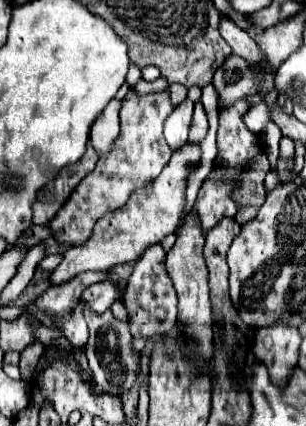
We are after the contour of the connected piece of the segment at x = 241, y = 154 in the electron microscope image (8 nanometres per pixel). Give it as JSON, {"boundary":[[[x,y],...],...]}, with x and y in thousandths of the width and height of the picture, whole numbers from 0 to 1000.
{"boundary":[[[775,237],[768,246],[729,256],[716,265],[716,308],[709,308],[709,350],[716,350],[716,369],[722,383],[696,392],[696,401],[676,411],[676,420],[663,425],[644,472],[637,472],[637,495],[657,509],[657,528],[663,538],[690,538],[696,528],[709,528],[729,509],[768,509],[768,472],[761,472],[761,448],[775,444],[768,434],[781,434],[781,420],[807,406],[807,387],[814,378],[827,378],[833,369],[846,369],[859,359],[853,345],[853,322],[833,317],[827,308],[814,308],[794,289],[794,270],[801,270],[801,237]]]}

